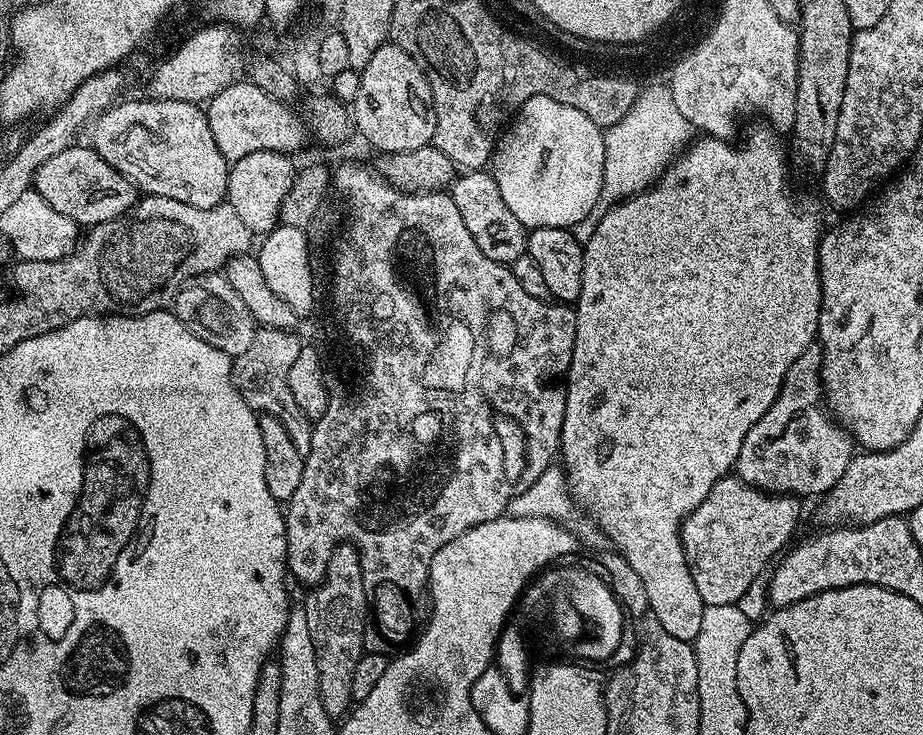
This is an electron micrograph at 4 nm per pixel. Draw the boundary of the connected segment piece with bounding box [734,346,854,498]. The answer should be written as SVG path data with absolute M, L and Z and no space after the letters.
M813 346L805 350L786 374L774 406L750 426L750 434L742 441L742 450L738 450L734 472L764 492L820 498L846 474L853 455L853 433L837 422L826 407L824 353Z

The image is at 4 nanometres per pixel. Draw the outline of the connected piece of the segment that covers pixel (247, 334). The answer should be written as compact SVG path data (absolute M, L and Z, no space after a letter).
M223 271L206 272L201 276L192 276L180 287L174 301L176 317L181 320L202 342L218 346L230 357L241 356L254 342L257 330L256 320L250 314L246 302L236 293L234 286L225 278Z

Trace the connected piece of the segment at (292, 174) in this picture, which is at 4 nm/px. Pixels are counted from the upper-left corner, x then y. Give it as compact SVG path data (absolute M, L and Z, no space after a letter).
M262 150L231 161L226 202L234 206L234 211L241 216L242 222L246 222L253 234L273 232L280 224L282 198L286 198L298 171L297 165L292 165L292 160L293 157L287 152Z

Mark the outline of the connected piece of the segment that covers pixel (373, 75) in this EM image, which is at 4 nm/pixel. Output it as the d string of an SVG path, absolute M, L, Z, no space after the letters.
M389 42L374 50L370 62L366 62L366 66L359 69L359 74L358 98L355 104L351 105L350 116L354 121L355 131L356 128L360 131L361 138L366 143L373 144L380 154L429 147L434 138L436 111L432 105L430 82L426 82L426 74L420 69L418 62L414 62L414 58L410 58L410 54L402 50L402 46Z

